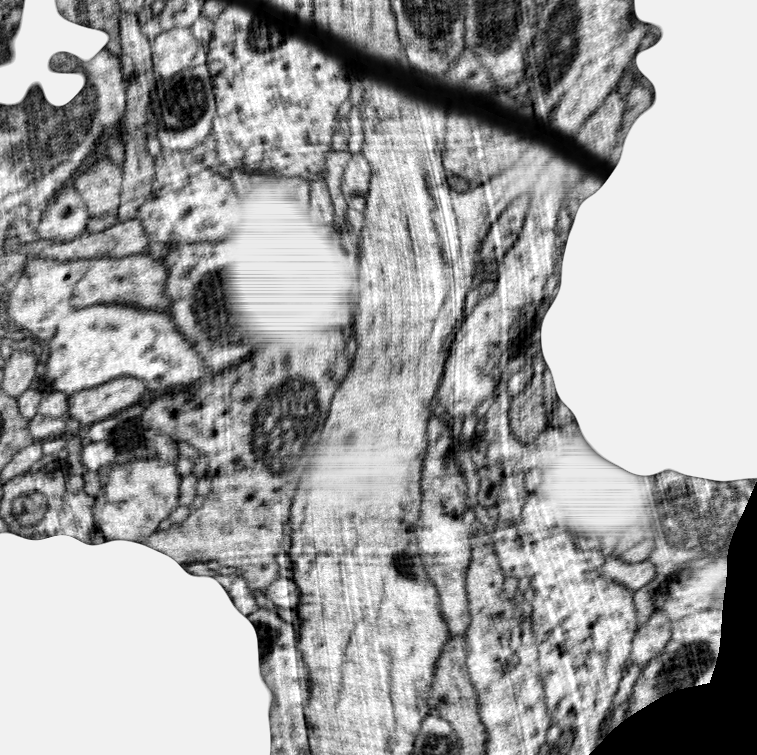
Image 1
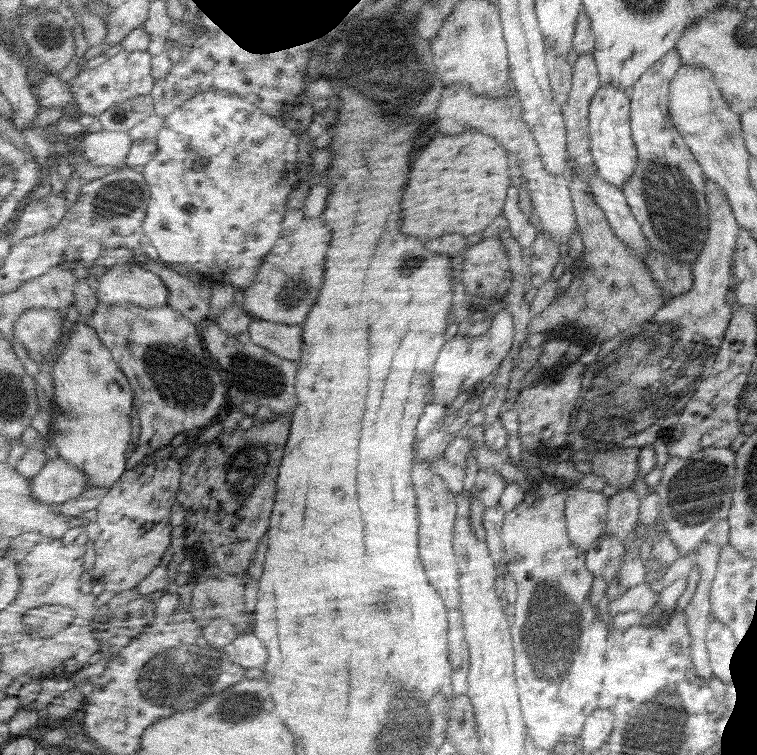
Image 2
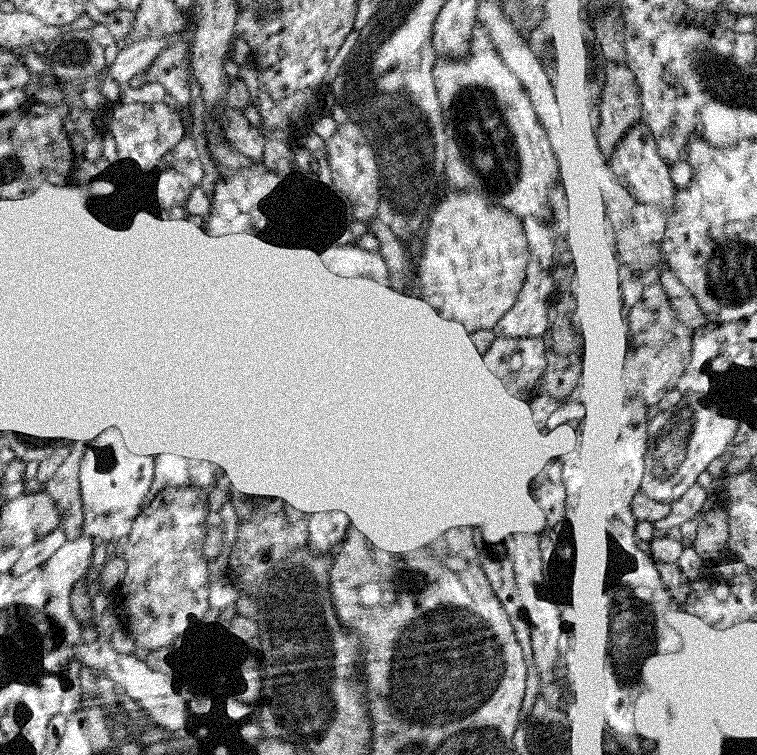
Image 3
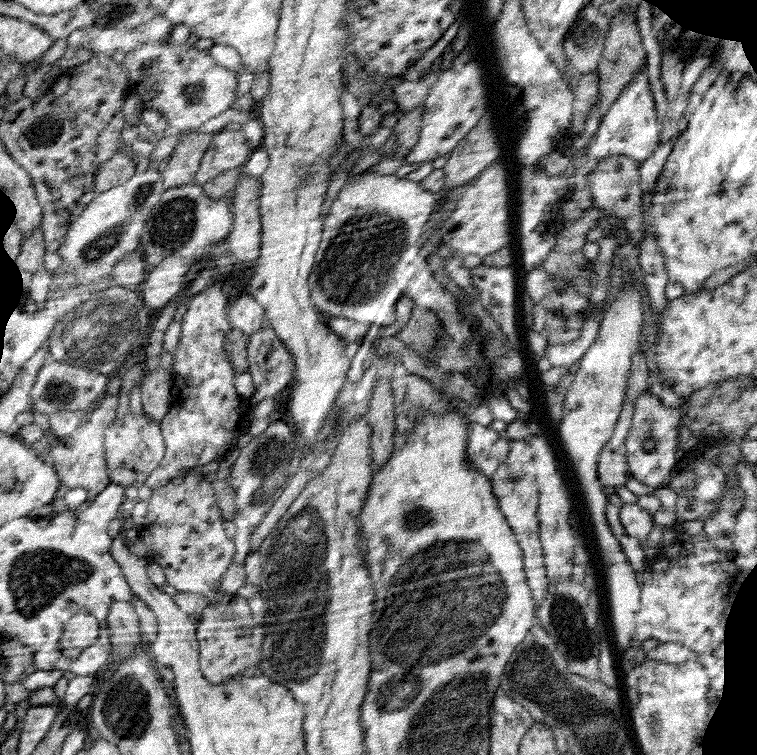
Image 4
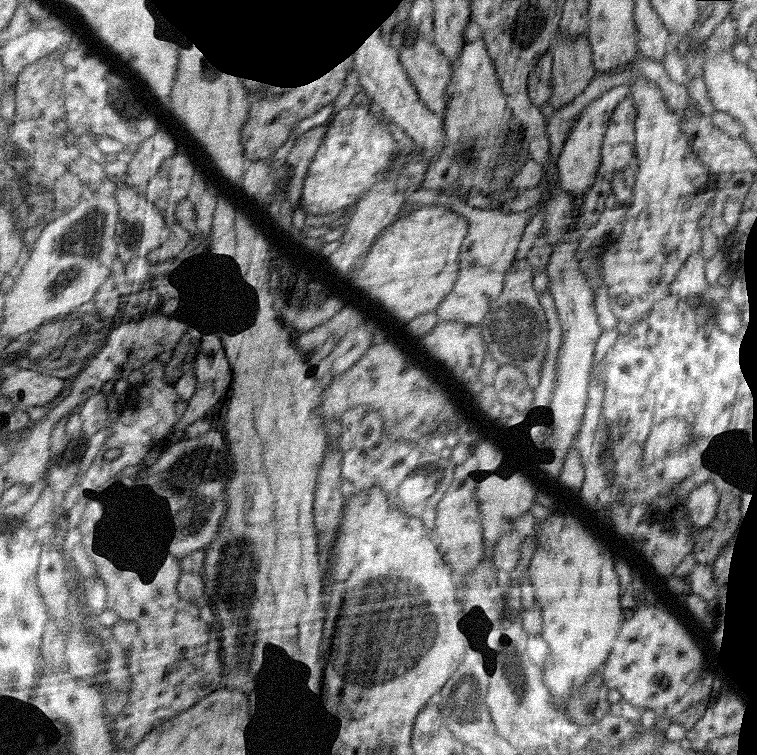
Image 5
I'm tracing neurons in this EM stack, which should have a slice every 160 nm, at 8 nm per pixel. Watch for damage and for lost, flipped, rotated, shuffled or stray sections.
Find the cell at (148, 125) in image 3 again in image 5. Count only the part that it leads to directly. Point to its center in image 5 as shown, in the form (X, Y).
(117, 93)

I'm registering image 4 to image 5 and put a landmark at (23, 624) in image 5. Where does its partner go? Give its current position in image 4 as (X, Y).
(92, 587)

